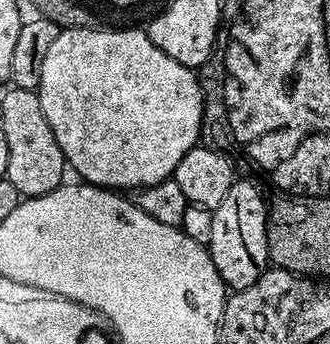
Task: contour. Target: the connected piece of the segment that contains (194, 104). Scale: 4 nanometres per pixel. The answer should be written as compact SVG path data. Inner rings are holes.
M79 26L73 30L61 29L53 46L46 51L46 60L42 60L42 80L40 81L40 103L42 112L46 112L46 124L50 124L50 132L54 132L54 140L58 140L58 148L62 148L65 163L89 186L103 186L113 192L135 192L142 186L153 186L173 177L186 152L201 141L200 121L204 118L204 94L200 91L200 82L187 66L178 64L166 52L159 50L143 29L140 30L96 30Z

